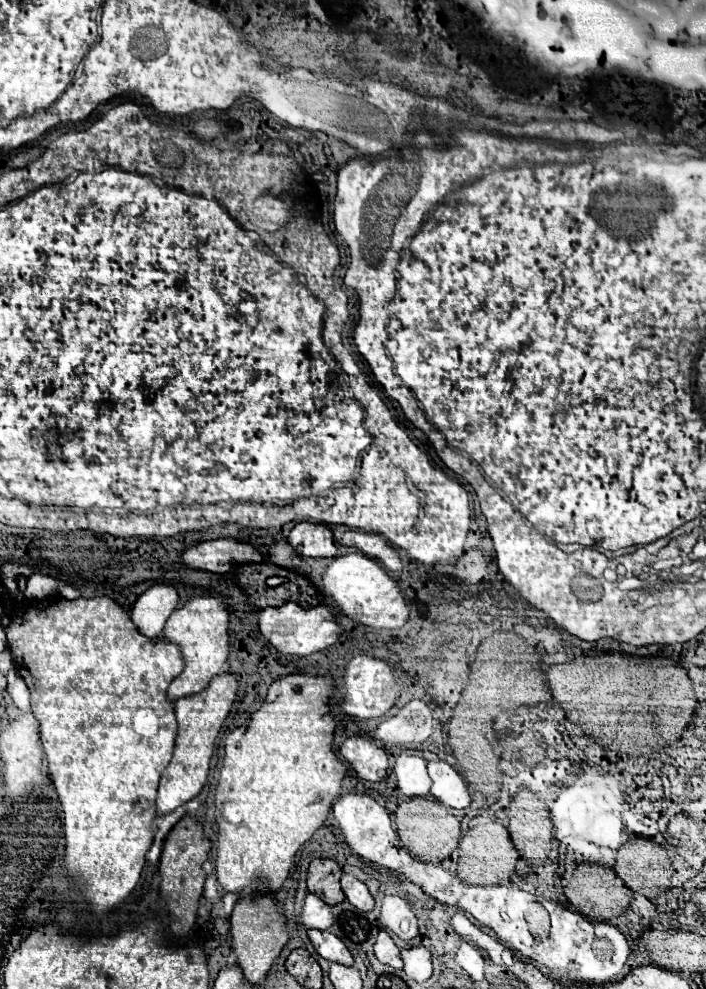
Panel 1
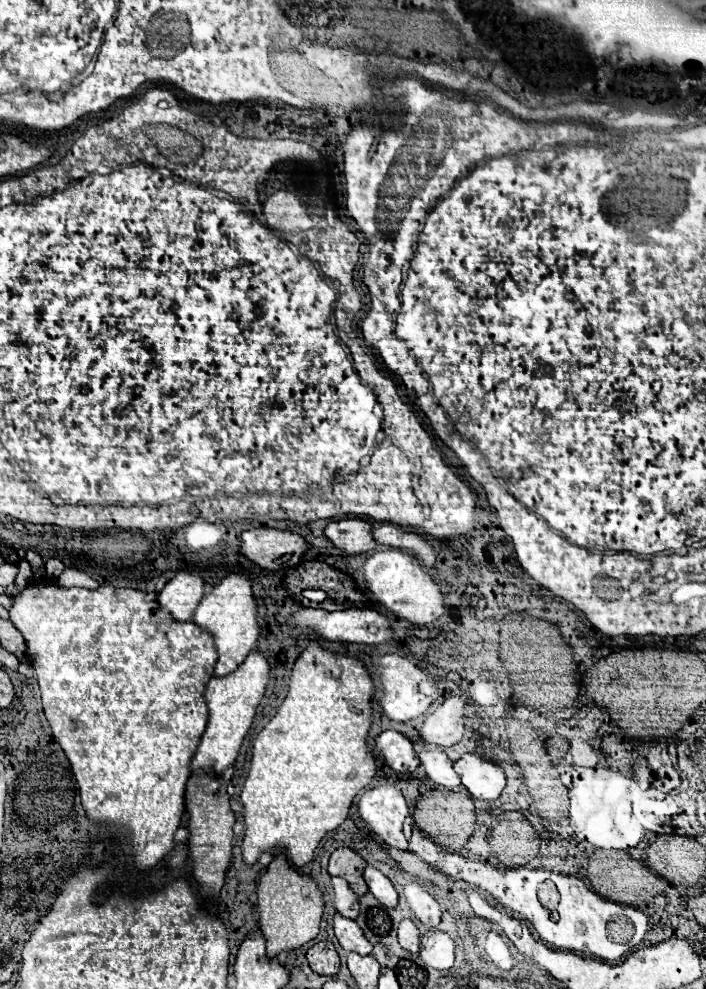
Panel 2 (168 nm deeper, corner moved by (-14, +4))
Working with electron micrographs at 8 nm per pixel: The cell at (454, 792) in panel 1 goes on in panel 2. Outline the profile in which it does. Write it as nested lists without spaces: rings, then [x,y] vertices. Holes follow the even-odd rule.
[[[466,753],[460,761],[454,763],[454,767],[462,779],[462,785],[476,799],[494,801],[500,797],[502,789],[506,787],[504,769],[500,765],[484,759],[478,753]]]

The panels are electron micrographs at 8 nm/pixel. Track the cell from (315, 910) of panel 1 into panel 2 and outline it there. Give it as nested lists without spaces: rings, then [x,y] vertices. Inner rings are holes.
[[[332,877],[332,885],[334,885],[334,905],[336,911],[348,919],[356,919],[358,911],[360,911],[360,903],[358,903],[358,895],[350,889],[348,881],[342,877]]]

